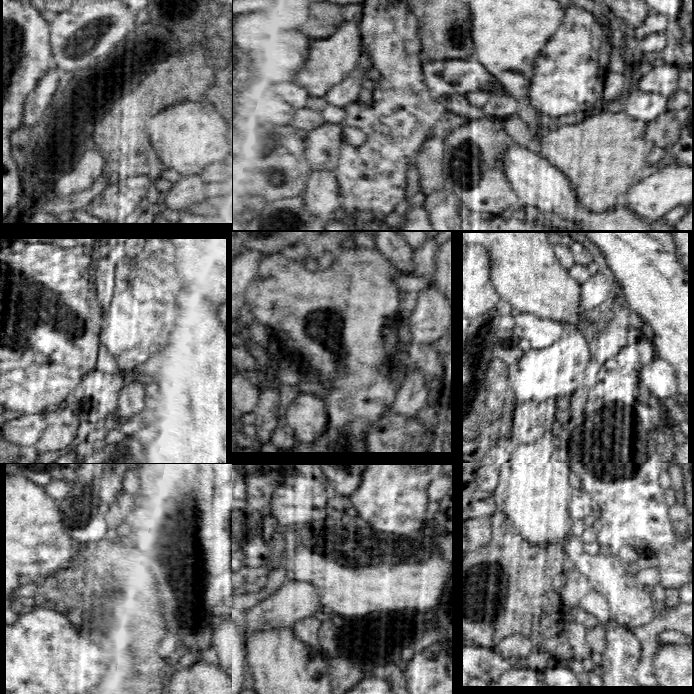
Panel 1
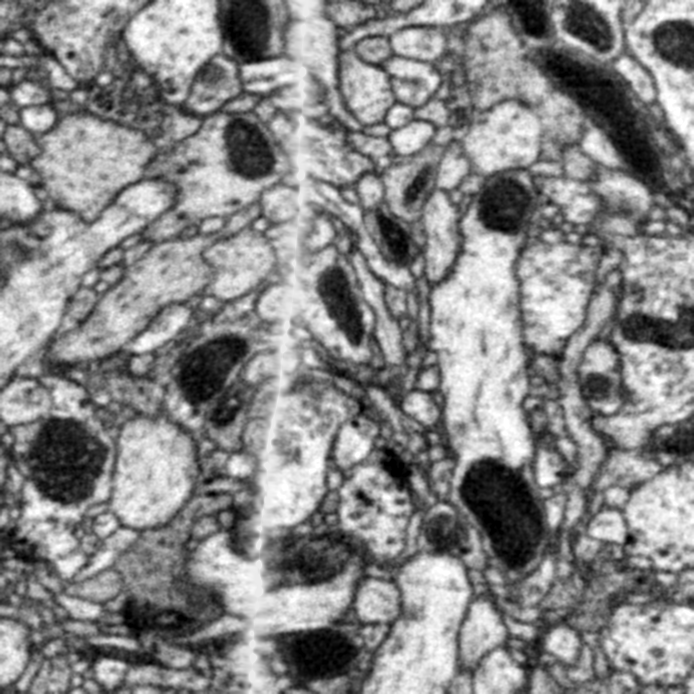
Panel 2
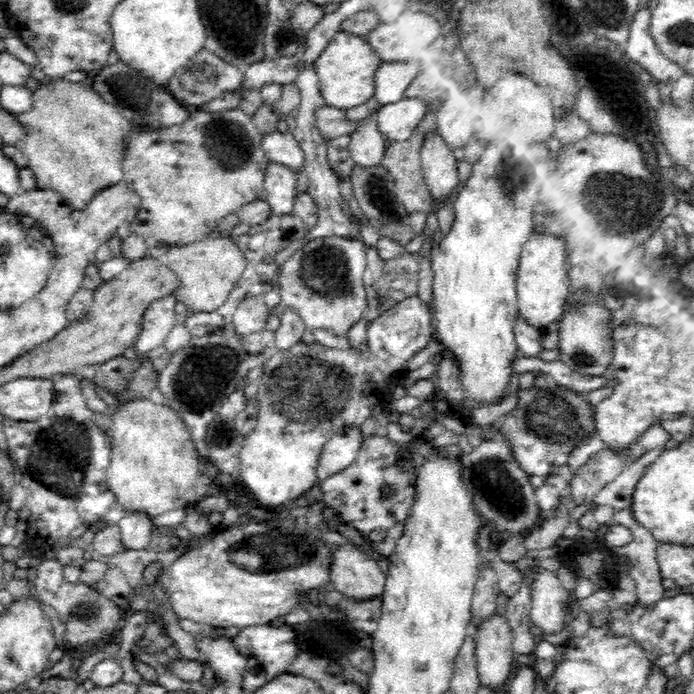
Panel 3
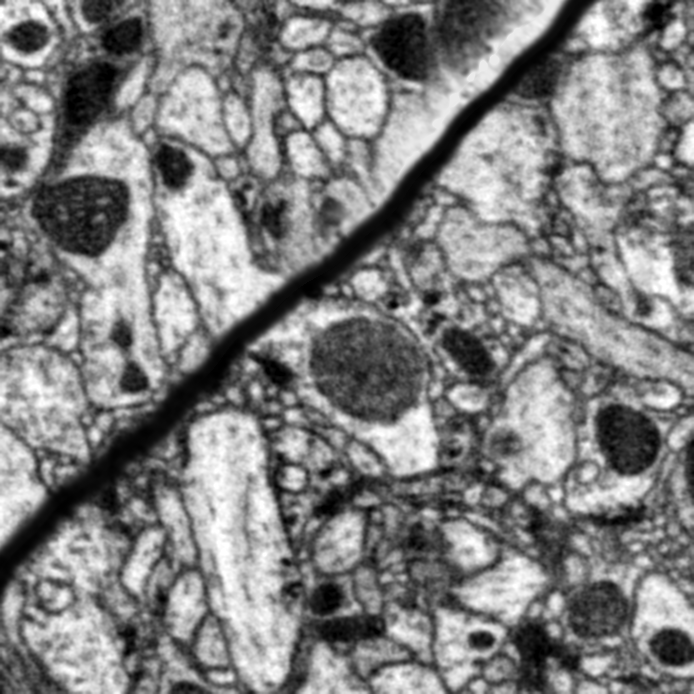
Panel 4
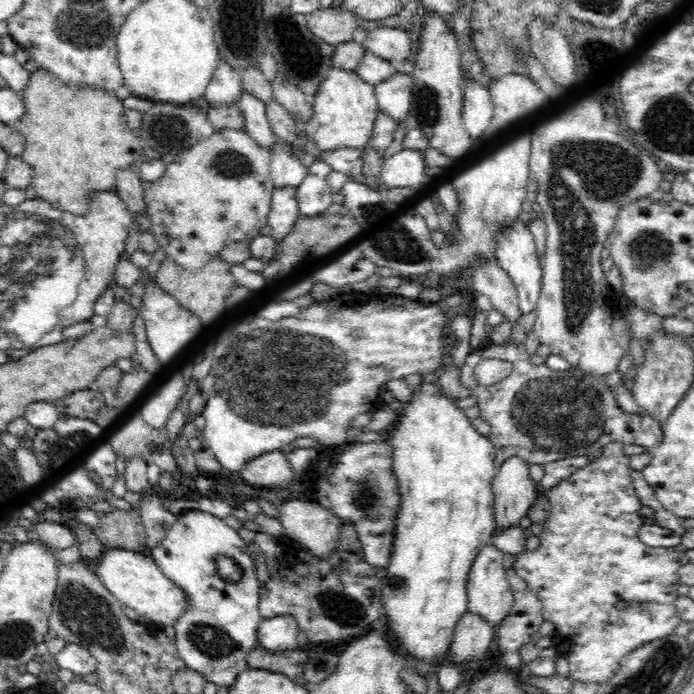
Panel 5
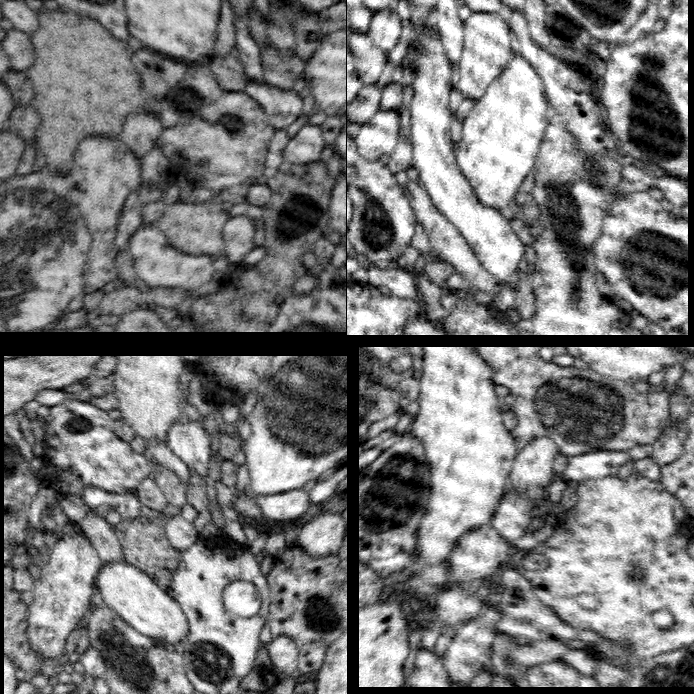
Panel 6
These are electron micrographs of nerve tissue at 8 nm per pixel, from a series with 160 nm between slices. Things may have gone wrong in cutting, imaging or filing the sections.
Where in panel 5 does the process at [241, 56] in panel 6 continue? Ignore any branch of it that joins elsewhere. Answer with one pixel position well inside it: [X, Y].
[255, 121]

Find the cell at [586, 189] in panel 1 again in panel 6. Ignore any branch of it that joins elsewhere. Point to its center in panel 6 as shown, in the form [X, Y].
[82, 77]

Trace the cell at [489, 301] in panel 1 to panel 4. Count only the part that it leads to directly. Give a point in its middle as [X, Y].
[471, 248]

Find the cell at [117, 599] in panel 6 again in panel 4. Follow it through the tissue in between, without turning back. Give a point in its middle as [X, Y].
[505, 593]

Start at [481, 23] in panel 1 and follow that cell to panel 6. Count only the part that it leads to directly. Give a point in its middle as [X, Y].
[172, 10]

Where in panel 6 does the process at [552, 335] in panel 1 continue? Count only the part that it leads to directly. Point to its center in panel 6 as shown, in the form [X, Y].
[161, 267]

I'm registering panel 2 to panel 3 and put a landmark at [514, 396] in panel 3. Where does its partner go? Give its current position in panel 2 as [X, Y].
[514, 409]

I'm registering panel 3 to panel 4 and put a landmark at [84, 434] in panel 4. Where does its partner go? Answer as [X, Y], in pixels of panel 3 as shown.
[624, 395]

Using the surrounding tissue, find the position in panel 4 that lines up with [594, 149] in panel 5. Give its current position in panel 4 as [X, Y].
[89, 186]

